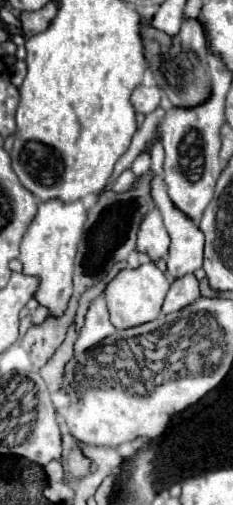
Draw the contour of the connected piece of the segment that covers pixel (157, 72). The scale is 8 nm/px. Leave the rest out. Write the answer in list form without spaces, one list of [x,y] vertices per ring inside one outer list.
[[[185,19],[181,25],[179,35],[169,37],[157,29],[153,29],[149,23],[141,27],[143,35],[143,47],[145,57],[151,63],[153,75],[157,79],[157,85],[167,93],[169,101],[175,107],[197,107],[201,99],[209,99],[209,65],[207,65],[207,45],[203,27],[197,19]]]

